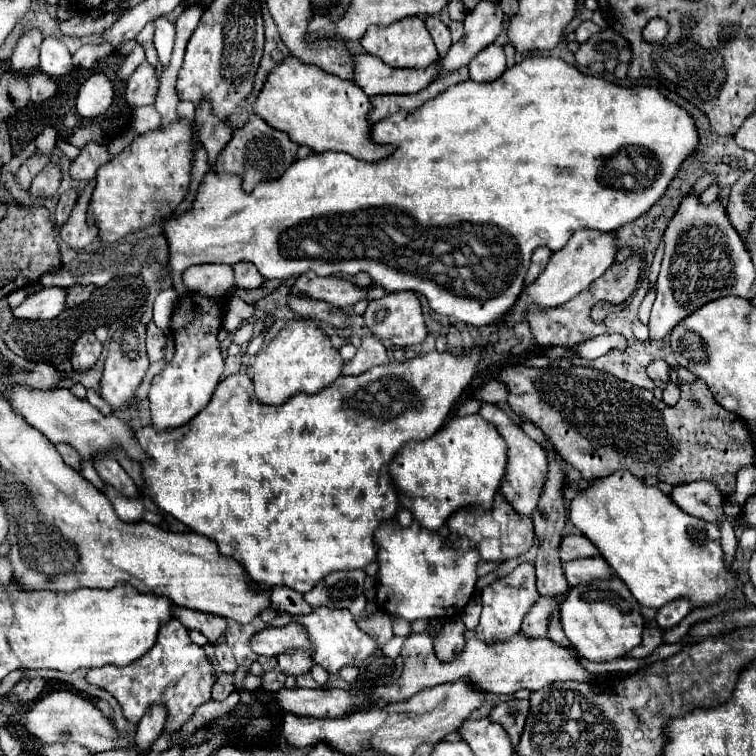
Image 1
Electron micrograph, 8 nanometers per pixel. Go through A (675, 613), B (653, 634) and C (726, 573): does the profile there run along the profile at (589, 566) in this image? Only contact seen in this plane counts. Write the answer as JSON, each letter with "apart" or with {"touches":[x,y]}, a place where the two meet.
{"A":"apart","B":"apart","C":{"touches":[608,563]}}

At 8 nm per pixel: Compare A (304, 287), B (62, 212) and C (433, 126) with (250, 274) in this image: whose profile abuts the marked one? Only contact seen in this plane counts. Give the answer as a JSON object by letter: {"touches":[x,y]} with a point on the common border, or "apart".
{"A":"apart","B":"apart","C":{"touches":[254,266]}}

